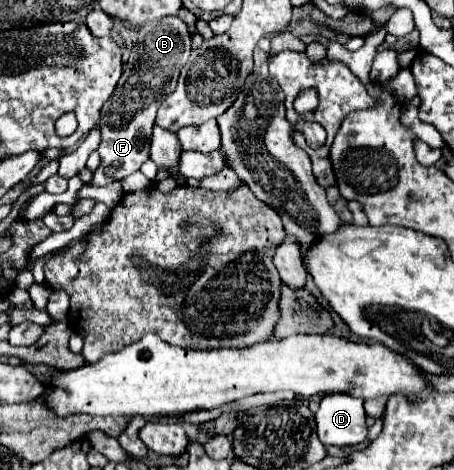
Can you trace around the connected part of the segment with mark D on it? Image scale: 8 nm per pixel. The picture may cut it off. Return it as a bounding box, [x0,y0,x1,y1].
[316,394,366,446]

